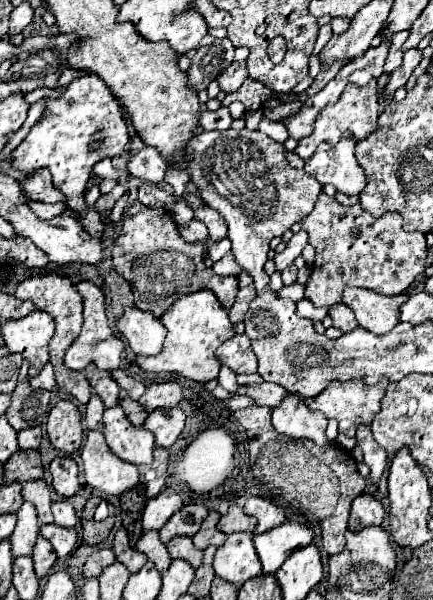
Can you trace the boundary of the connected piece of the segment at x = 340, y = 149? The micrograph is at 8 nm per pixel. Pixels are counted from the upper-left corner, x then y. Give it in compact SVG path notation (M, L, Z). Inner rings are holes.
M342 136L338 144L320 144L314 156L304 160L304 172L314 176L322 186L332 184L346 196L360 194L366 186L366 174L354 156L356 142Z

